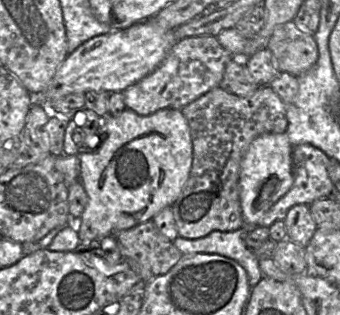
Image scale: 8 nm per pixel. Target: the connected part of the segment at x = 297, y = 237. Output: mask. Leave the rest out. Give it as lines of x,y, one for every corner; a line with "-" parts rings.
297,204
292,207
285,219
287,238
302,247
305,247
317,230
317,225
312,217
310,206

